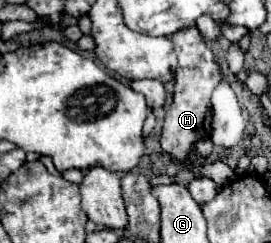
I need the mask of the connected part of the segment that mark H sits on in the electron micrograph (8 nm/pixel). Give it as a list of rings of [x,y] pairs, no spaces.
[[[187,27],[171,35],[175,45],[175,53],[179,57],[179,65],[175,71],[175,91],[173,103],[167,109],[163,133],[161,133],[161,147],[165,153],[173,155],[179,161],[187,161],[187,155],[193,151],[193,145],[209,137],[211,133],[211,93],[221,81],[219,65],[213,57],[213,51],[207,47],[205,39],[197,31],[197,27]]]

